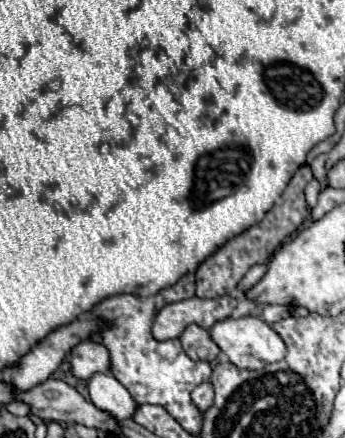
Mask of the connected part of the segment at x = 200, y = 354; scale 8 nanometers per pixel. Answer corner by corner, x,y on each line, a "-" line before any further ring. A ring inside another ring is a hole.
189,325
181,337
179,337
185,353
191,357
191,359
203,359
203,361
215,361
217,355
219,355
219,347
217,343
211,339
209,331
199,327
199,325

